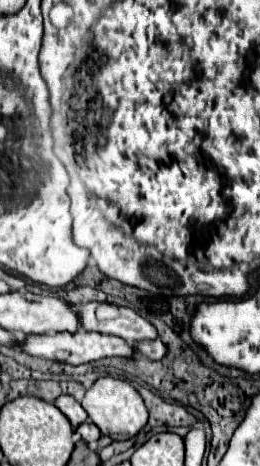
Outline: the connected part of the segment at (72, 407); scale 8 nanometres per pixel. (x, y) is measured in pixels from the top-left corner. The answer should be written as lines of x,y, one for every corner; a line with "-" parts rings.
60,396
60,398
56,398
54,406
58,406
60,412
64,412
68,416
72,428
78,428
82,422
88,420
88,414
84,412
84,408
72,396

